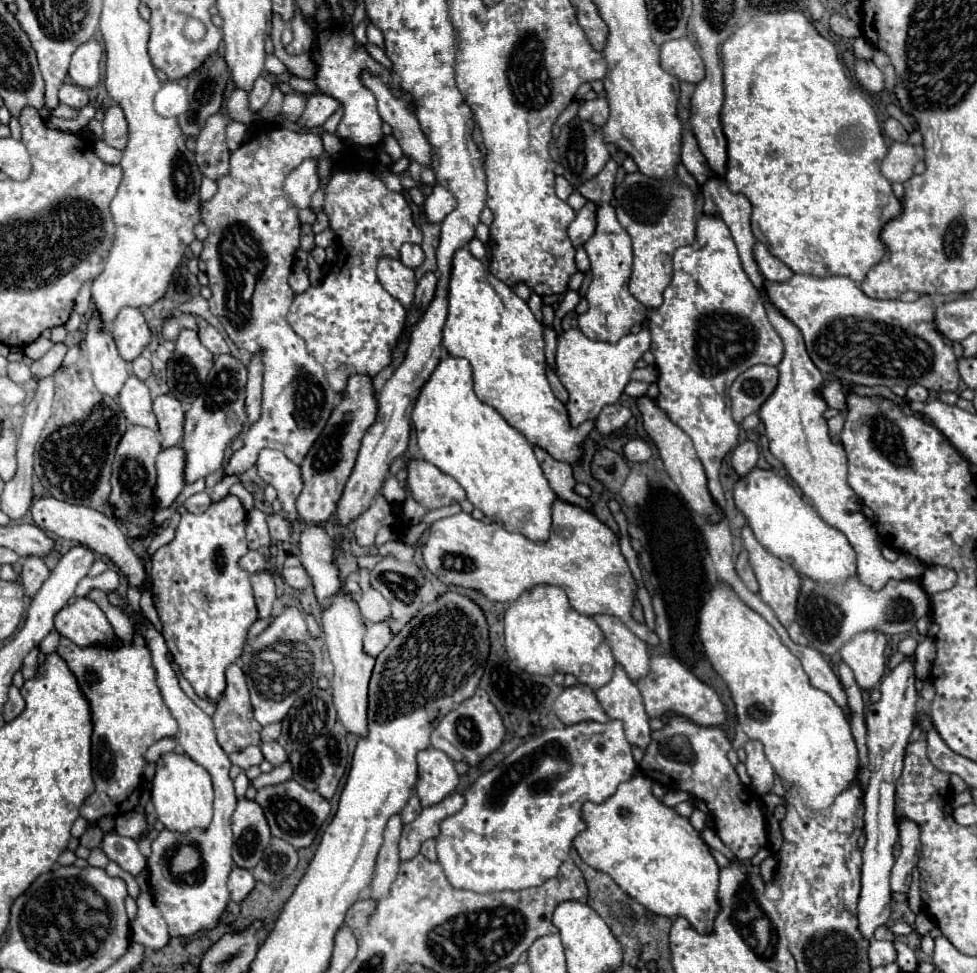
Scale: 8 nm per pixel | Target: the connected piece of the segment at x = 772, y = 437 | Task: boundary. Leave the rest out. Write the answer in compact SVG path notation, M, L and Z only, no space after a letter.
M764 297L764 307L770 323L774 325L776 333L784 341L784 359L778 365L778 373L780 373L778 385L758 411L758 417L764 423L768 435L770 453L784 463L788 475L802 489L802 493L812 501L820 517L848 537L850 545L858 555L858 577L864 585L868 585L870 589L882 589L890 579L922 577L924 563L920 559L908 554L900 554L896 561L888 561L882 557L876 527L868 523L868 519L862 513L860 497L856 497L856 493L846 483L846 469L848 469L846 451L842 445L834 443L828 433L828 421L824 417L828 405L820 395L824 375L812 363L804 347L800 329L788 317L784 317L766 297Z

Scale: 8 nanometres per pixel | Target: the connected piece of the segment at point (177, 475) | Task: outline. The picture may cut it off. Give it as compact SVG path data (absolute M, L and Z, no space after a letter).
M170 447L164 449L158 459L156 459L156 469L158 469L158 483L156 483L156 497L158 497L158 507L170 507L178 493L184 487L184 449L182 447Z

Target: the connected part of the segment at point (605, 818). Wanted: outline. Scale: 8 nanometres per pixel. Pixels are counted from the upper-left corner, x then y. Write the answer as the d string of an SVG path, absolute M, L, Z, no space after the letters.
M632 777L600 805L584 803L582 817L588 829L574 839L574 847L584 863L608 873L652 913L670 919L684 917L698 933L712 931L712 921L720 913L716 897L720 867L690 821L652 795L648 777Z

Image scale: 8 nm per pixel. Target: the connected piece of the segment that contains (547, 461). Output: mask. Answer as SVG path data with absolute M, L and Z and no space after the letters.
M534 447L534 453L536 453L536 459L550 483L550 487L556 491L556 495L568 503L574 503L574 505L580 505L584 509L590 509L590 503L576 495L574 493L574 477L572 477L572 467L568 463L560 463L556 459L552 459L546 451L542 451L540 447Z

